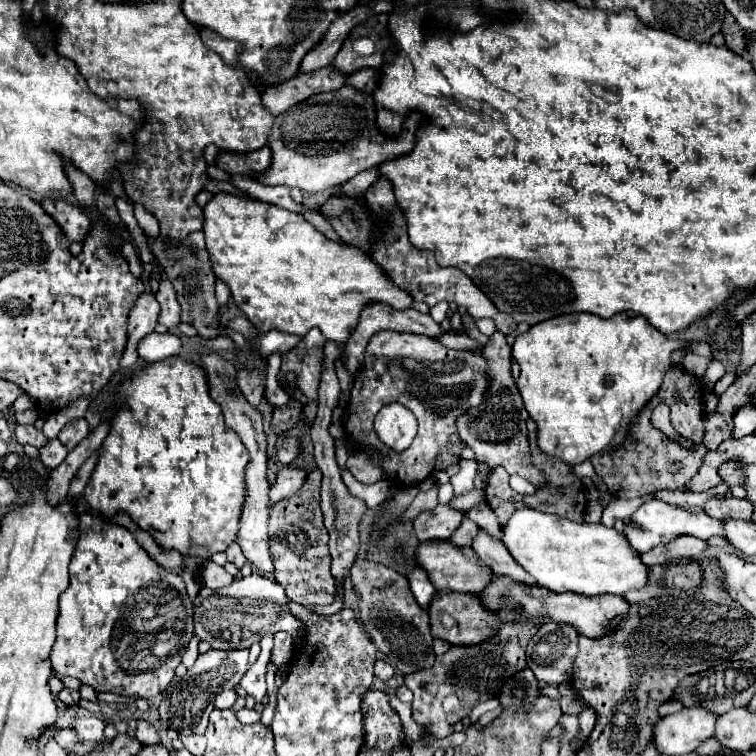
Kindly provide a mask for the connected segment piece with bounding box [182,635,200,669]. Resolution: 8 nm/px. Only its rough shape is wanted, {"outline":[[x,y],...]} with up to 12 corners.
{"outline":[[194,635],[182,663],[190,669],[198,659],[200,639]]}

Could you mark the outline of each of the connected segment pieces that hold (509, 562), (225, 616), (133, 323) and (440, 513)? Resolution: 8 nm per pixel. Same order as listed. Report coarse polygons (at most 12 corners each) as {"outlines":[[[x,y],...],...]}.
{"outlines":[[[482,529],[472,549],[494,573],[536,585],[498,539]],[[242,577],[194,601],[194,633],[214,649],[248,649],[290,633],[284,587]],[[152,293],[130,311],[128,345],[120,369],[138,361],[138,343],[158,325],[160,305]],[[438,505],[414,519],[418,541],[448,541],[464,511]]]}

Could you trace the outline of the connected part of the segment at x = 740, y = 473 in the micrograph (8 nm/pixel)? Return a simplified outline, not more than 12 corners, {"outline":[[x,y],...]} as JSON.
{"outline":[[726,461],[720,477],[728,487],[744,485],[744,467],[738,461]]}

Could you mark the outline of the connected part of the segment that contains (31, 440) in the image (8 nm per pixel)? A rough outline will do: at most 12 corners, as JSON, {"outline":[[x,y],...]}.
{"outline":[[16,425],[14,435],[20,445],[36,449],[48,439],[36,427]]}

